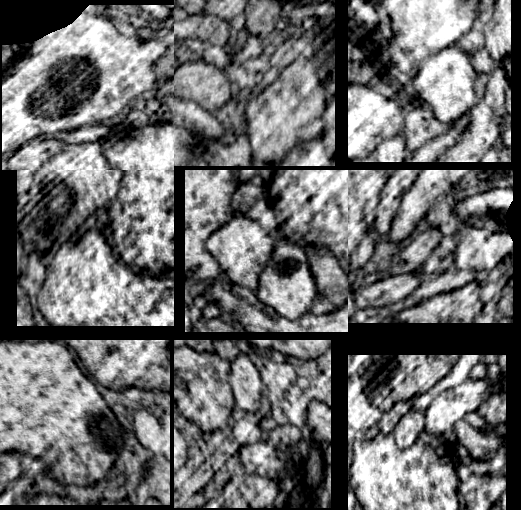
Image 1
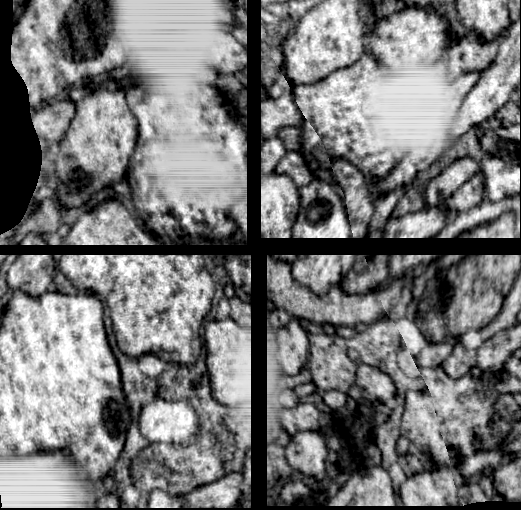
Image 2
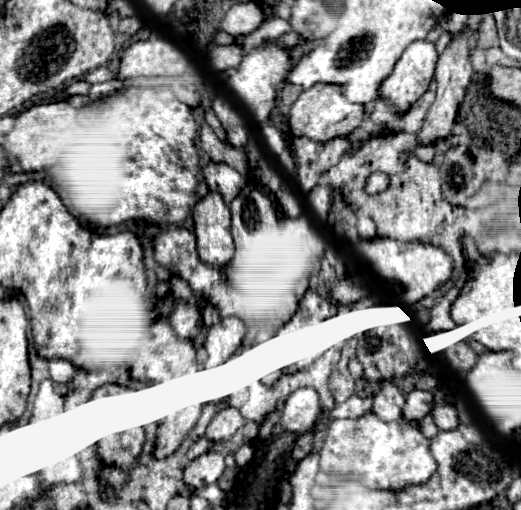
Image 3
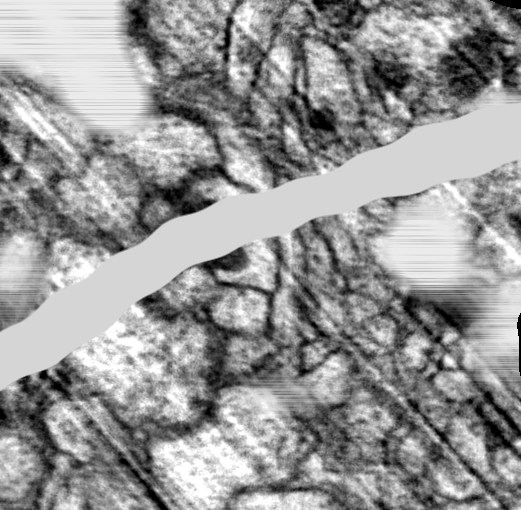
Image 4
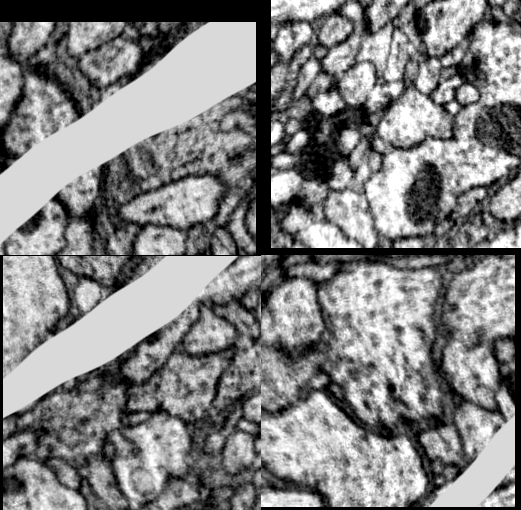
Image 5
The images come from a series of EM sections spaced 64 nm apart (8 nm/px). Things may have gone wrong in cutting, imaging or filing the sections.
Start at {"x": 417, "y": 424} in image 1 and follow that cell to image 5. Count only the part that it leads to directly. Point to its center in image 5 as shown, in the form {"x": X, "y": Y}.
{"x": 429, "y": 77}

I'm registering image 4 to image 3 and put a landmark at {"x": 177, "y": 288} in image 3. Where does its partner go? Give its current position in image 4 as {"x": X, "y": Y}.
{"x": 283, "y": 359}

